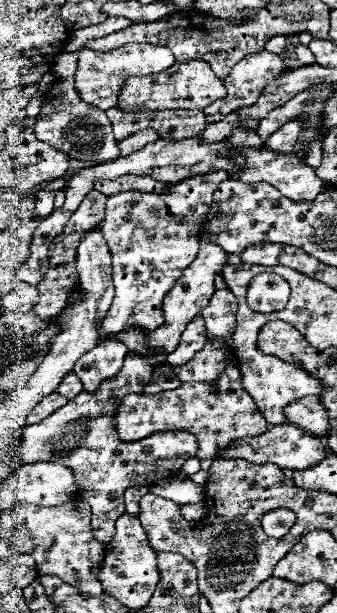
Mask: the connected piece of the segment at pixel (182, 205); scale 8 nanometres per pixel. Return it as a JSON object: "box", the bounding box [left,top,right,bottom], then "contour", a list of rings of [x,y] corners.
{"box":[101,170,231,338],"contour":[[[213,170],[171,186],[167,194],[121,192],[107,200],[101,234],[113,258],[115,298],[107,316],[101,320],[101,338],[133,326],[157,330],[163,324],[161,302],[183,270],[195,260],[201,224],[209,212],[207,208],[211,206],[213,192],[227,178],[231,176],[225,170]]]}

